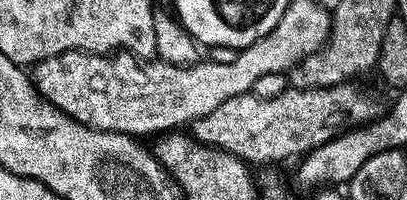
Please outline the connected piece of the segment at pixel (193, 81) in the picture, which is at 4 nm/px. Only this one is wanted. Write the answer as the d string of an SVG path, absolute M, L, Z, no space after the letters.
M270 32L250 48L239 51L236 55L238 64L222 64L222 68L217 62L207 60L201 60L185 68L172 66L163 60L148 60L141 64L133 55L126 53L109 56L72 50L68 54L59 54L57 58L48 58L44 62L36 63L34 81L45 101L78 124L100 130L102 133L122 133L137 140L144 140L147 134L164 136L169 132L191 127L203 118L218 112L222 104L251 95L256 82L262 79L262 76L276 73L276 66L280 66L280 58L284 58L284 54L272 54L272 50L276 50L276 46L272 46L272 38L276 38L275 32Z

